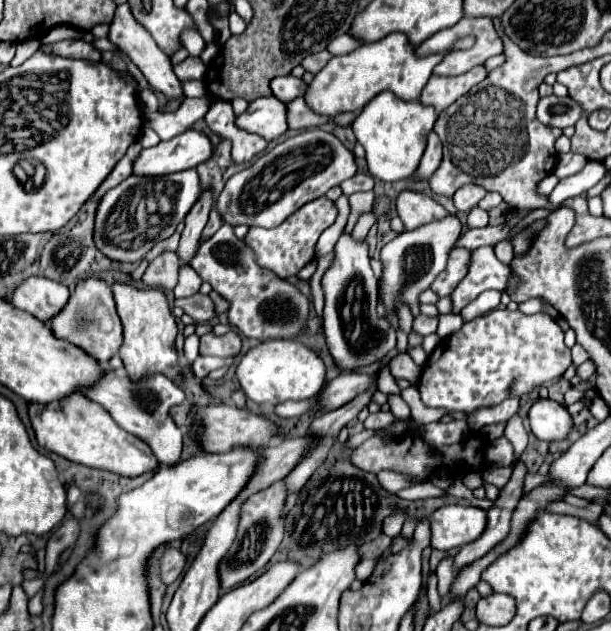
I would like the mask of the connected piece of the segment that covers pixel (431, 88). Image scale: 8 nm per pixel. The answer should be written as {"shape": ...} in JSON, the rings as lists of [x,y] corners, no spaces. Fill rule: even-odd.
{"shape":[[[483,65],[473,67],[467,73],[461,73],[455,77],[431,75],[431,79],[427,81],[427,85],[421,91],[419,101],[423,105],[433,105],[439,113],[439,111],[443,111],[443,107],[449,107],[451,103],[455,103],[455,99],[465,95],[473,85],[477,85],[485,77],[487,77],[487,69]]]}

